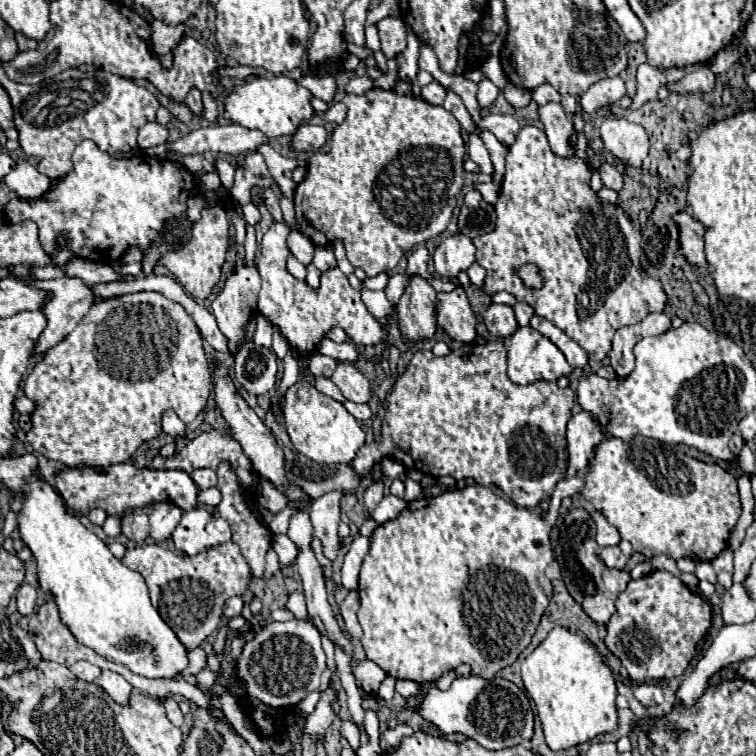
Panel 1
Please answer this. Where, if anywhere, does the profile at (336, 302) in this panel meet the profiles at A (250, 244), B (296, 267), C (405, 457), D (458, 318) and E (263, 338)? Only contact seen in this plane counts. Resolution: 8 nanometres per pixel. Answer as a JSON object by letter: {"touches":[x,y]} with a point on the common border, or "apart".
{"A":{"touches":[257,254]},"B":{"touches":[290,272]},"C":"apart","D":"apart","E":{"touches":[266,318]}}

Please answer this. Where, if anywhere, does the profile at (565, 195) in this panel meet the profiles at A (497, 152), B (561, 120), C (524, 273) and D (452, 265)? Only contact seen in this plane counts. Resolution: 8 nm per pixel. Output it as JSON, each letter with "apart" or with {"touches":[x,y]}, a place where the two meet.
{"A":{"touches":[504,165]},"B":{"touches":[550,146]},"C":{"touches":[537,272]},"D":{"touches":[475,251]}}

